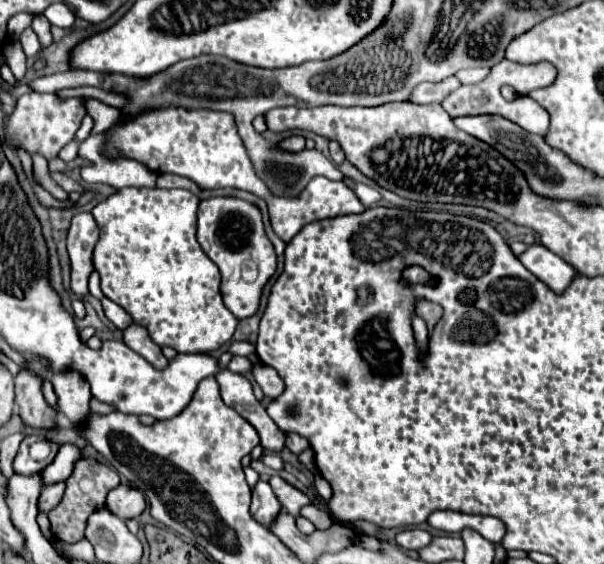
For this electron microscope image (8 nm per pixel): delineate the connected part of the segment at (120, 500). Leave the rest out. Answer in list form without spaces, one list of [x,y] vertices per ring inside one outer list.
[[[119,484],[117,488],[113,488],[107,496],[107,508],[123,518],[123,520],[129,520],[129,518],[137,518],[143,510],[145,510],[145,496],[133,488],[133,486],[125,486],[125,484]]]

